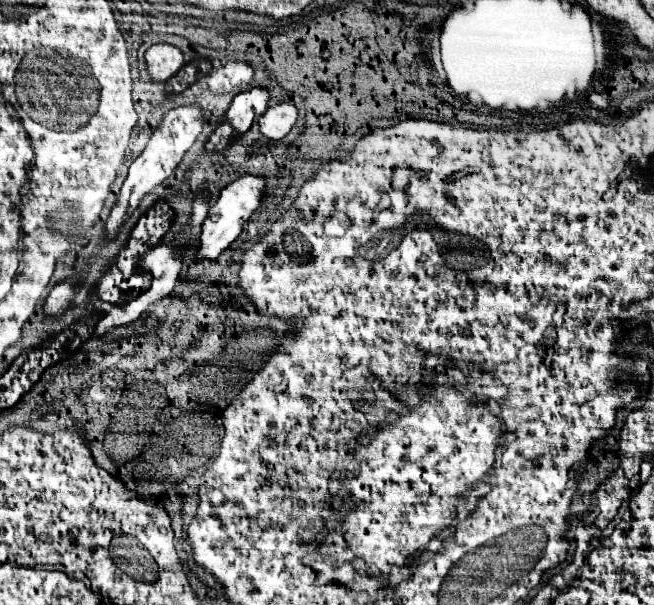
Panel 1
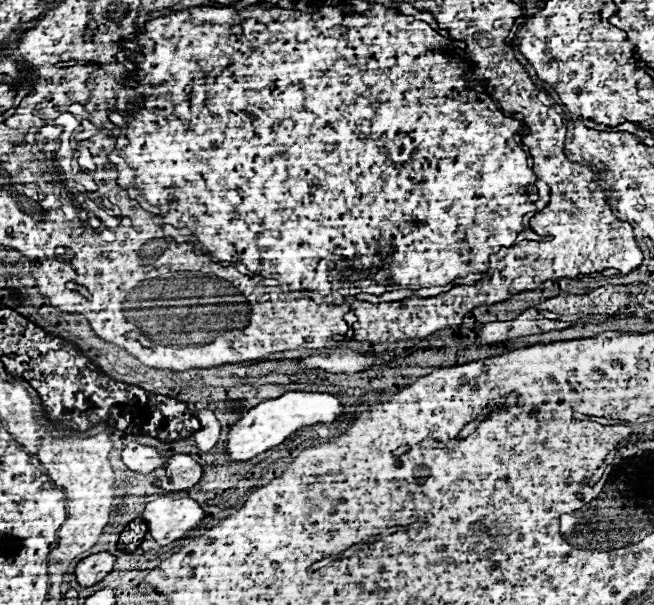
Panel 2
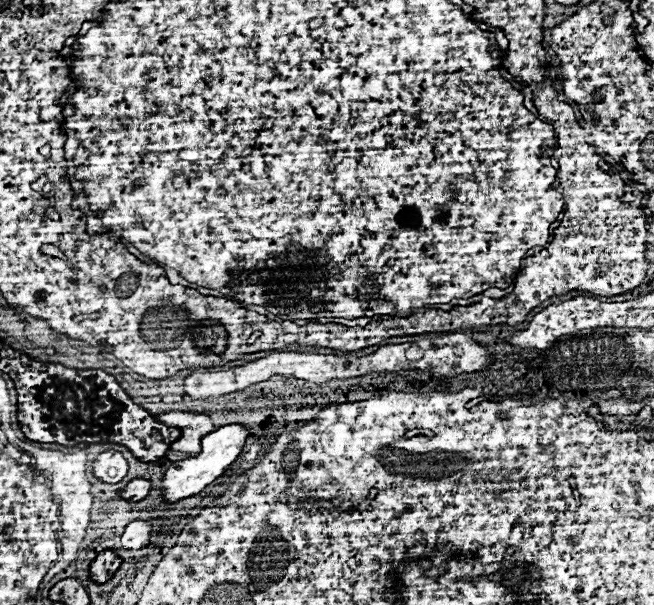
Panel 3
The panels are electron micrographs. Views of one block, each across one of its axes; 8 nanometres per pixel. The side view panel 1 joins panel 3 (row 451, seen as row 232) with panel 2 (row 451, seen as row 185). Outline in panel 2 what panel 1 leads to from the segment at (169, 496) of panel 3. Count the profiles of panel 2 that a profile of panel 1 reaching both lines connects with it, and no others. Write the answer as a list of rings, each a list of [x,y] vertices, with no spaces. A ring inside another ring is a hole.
[[[284,392],[280,398],[266,400],[250,408],[242,420],[238,420],[228,436],[228,456],[232,460],[250,460],[290,438],[296,430],[314,424],[332,424],[340,418],[344,404],[340,398],[328,392]]]

